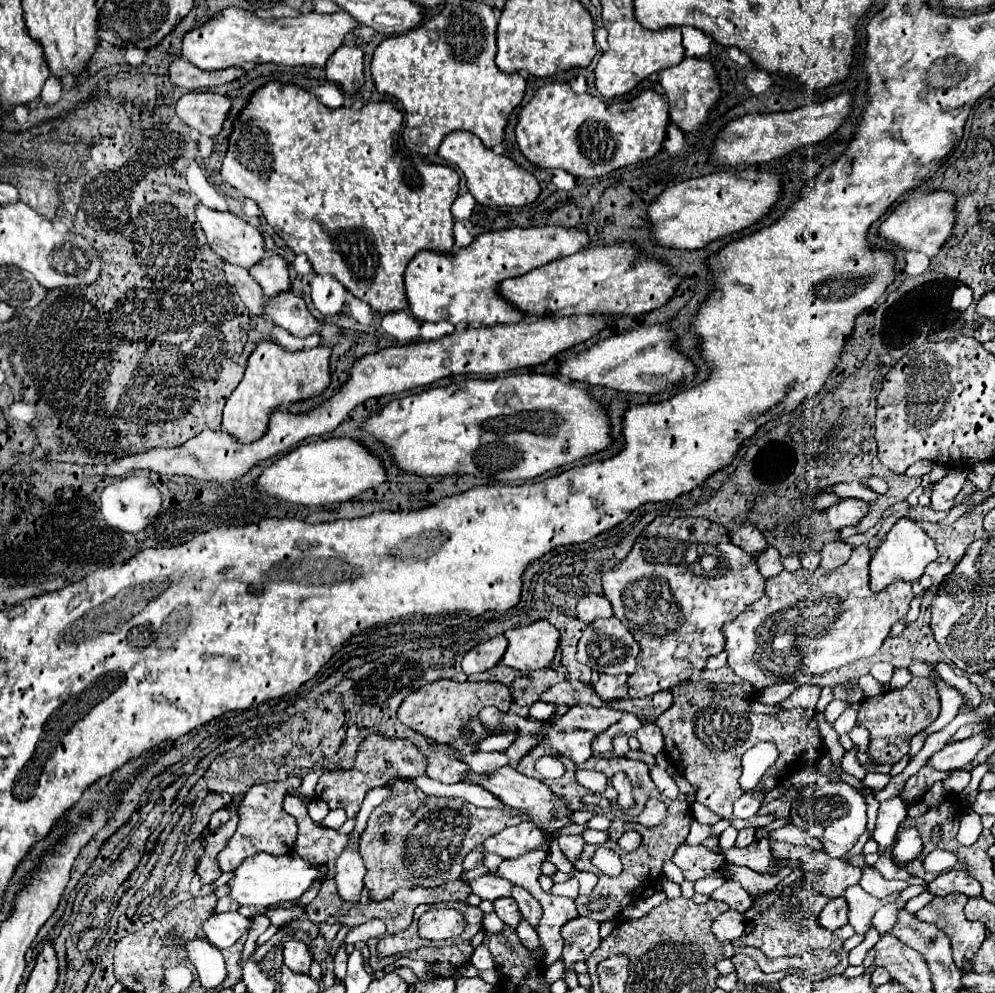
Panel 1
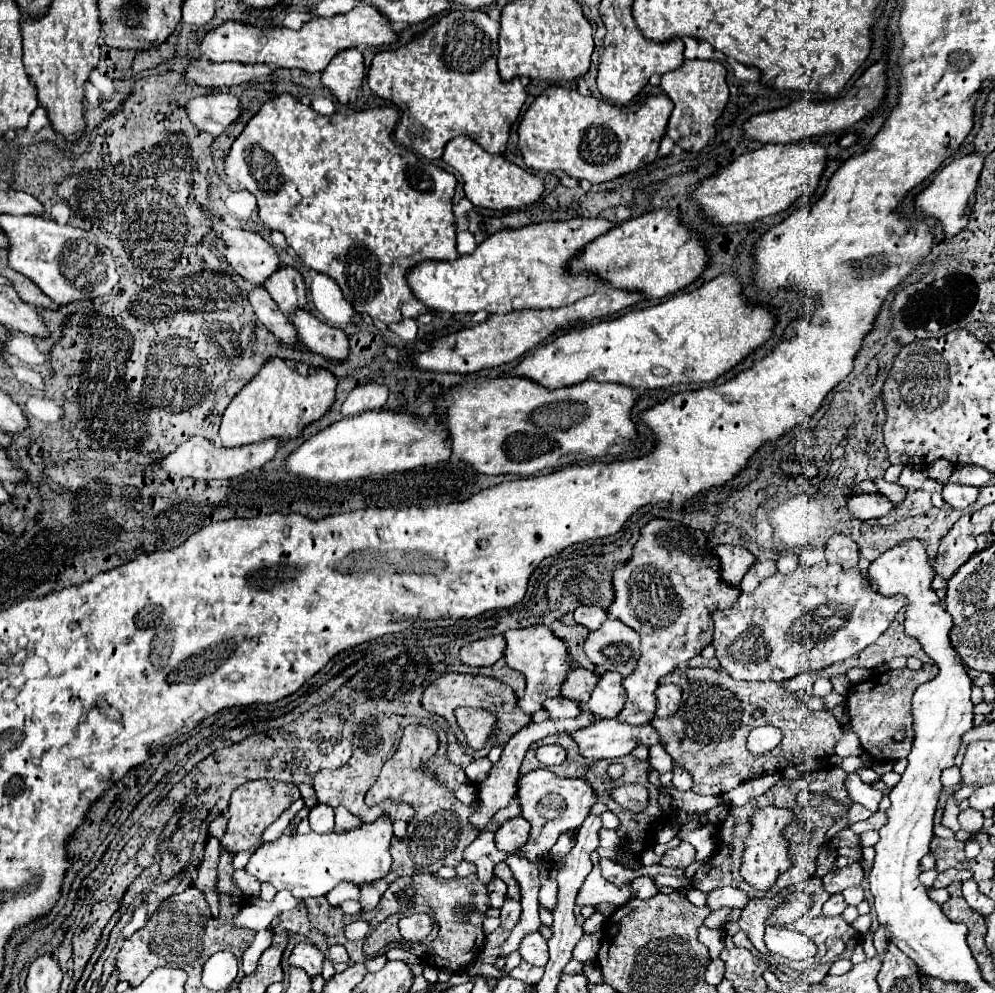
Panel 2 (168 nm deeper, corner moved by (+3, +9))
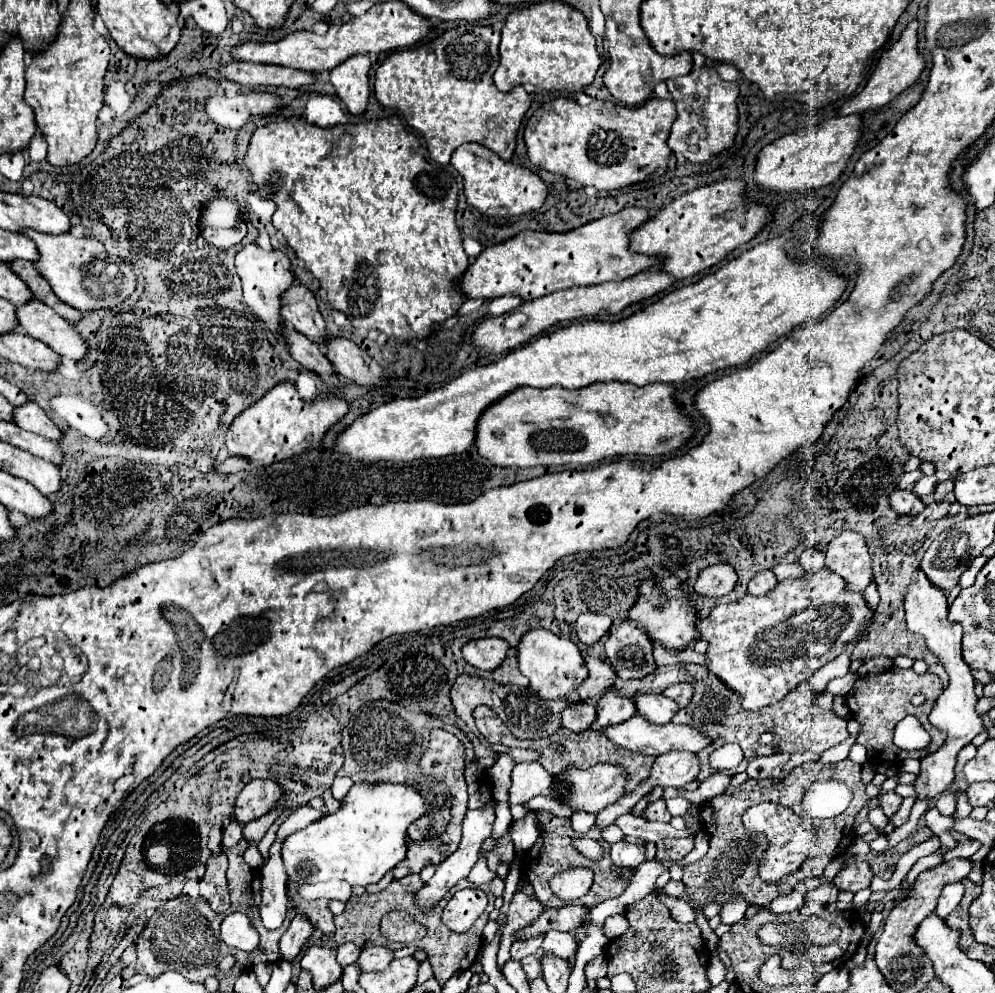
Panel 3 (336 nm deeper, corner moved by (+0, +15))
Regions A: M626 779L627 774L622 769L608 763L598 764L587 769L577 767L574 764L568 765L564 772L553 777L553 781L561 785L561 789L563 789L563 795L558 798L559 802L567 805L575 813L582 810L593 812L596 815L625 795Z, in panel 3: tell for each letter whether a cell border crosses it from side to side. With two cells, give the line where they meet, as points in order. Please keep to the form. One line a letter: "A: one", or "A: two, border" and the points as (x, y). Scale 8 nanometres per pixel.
A: one

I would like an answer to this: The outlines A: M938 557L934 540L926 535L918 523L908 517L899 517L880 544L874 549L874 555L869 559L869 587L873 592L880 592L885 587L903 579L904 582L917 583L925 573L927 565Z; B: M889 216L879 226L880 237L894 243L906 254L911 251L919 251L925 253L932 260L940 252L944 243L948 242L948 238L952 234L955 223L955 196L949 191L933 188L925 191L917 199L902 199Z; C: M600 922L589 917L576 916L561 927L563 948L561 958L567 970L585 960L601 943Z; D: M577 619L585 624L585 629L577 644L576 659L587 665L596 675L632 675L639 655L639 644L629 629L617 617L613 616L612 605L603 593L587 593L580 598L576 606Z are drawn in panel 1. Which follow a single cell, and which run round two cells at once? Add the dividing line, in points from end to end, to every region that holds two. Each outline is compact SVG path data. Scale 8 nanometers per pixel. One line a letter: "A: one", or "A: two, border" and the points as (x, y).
A: one
B: one
C: one
D: two, border (613, 616), (598, 617), (586, 625)

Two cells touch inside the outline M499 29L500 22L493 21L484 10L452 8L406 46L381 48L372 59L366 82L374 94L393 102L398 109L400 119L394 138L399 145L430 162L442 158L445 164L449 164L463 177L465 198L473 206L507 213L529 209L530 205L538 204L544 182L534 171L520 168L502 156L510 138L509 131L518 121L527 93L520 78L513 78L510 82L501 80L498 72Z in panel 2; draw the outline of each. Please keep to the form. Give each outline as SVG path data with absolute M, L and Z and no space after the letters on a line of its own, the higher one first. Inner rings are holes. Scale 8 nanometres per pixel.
M455 7L406 46L381 48L372 59L366 82L374 94L393 102L398 109L400 119L394 138L399 145L430 162L441 159L446 144L457 136L468 136L491 155L502 155L506 152L509 131L518 121L527 93L520 78L513 78L510 82L501 80L498 72L499 29L500 22L493 21L484 10Z
M457 136L447 143L442 160L463 177L465 198L475 207L491 211L502 210L505 213L516 212L538 204L543 194L544 182L534 171L520 168L502 155L488 154L468 136Z

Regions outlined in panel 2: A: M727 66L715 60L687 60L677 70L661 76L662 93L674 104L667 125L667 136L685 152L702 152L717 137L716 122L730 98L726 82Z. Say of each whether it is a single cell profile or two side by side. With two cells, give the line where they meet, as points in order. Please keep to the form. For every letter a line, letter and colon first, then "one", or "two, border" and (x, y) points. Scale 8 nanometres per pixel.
A: one

